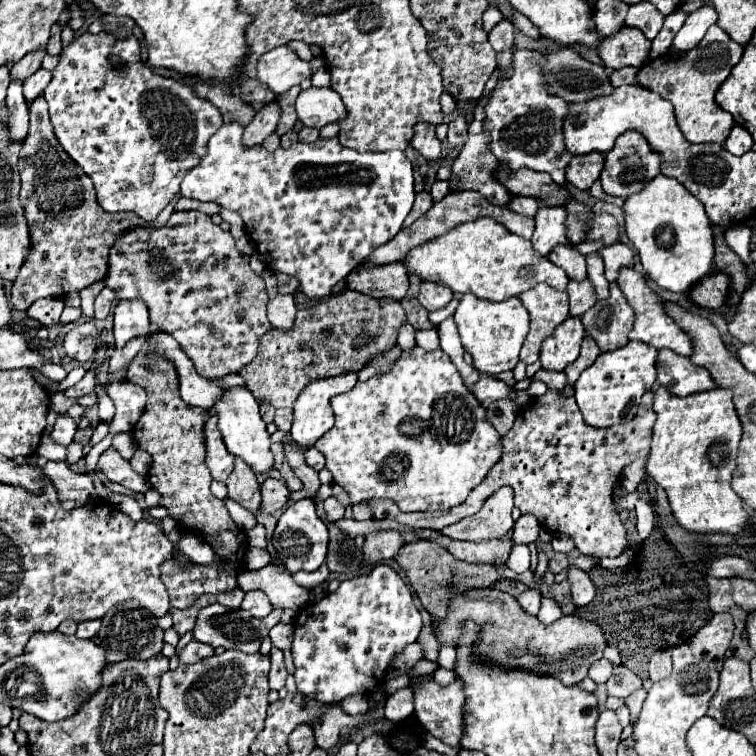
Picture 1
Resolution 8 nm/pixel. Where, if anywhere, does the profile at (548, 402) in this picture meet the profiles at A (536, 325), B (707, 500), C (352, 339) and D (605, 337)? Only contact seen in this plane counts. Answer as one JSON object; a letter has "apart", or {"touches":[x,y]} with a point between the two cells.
{"A":"apart","B":{"touches":[653,425]},"C":"apart","D":"apart"}

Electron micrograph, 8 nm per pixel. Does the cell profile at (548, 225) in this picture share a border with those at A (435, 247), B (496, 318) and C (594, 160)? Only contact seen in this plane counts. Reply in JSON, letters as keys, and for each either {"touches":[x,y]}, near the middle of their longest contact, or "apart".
{"A":{"touches":[535,250]},"B":"apart","C":"apart"}

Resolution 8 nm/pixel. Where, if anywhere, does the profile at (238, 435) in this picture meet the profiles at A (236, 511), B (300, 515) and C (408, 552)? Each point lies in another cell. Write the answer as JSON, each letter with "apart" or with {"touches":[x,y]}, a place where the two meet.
{"A":"apart","B":"apart","C":"apart"}

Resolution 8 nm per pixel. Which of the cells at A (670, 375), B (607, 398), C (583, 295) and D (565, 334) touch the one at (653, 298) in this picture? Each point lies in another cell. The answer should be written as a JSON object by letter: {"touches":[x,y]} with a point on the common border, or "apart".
{"A":{"touches":[674,351]},"B":{"touches":[645,343]},"C":"apart","D":"apart"}

